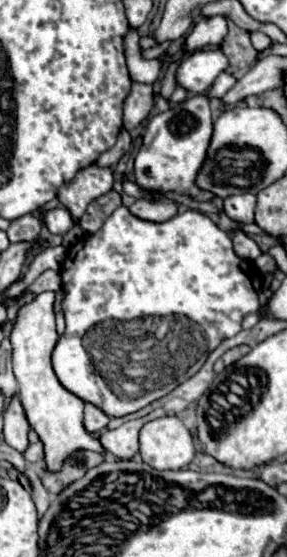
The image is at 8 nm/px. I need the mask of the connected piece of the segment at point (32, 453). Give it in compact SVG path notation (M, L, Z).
M41 441L33 443L33 445L25 451L25 459L31 461L31 463L39 463L39 461L43 461L43 457L45 457L45 451L43 451L43 443L41 443Z

